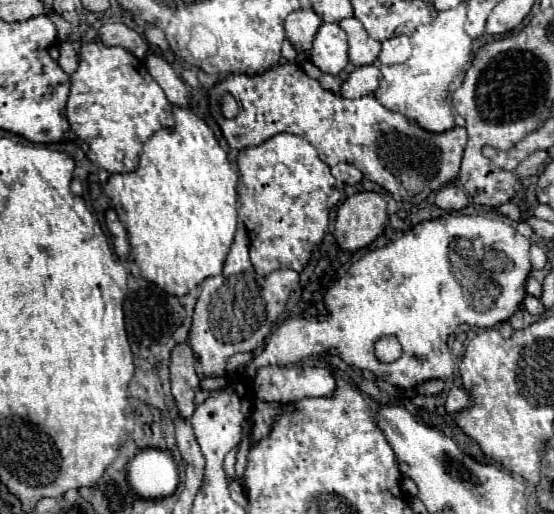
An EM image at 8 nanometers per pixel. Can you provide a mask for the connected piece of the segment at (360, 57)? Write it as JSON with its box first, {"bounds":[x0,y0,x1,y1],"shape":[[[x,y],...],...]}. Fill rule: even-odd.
{"bounds":[340,16,380,66],"shape":[[[354,16],[344,18],[340,22],[340,28],[348,34],[348,46],[350,46],[350,62],[354,66],[372,64],[380,54],[380,42],[374,40],[362,26],[360,20]]]}

